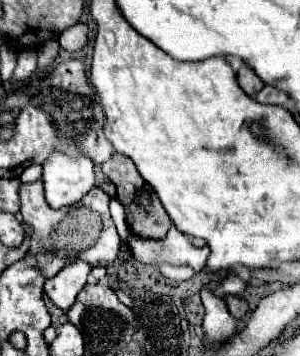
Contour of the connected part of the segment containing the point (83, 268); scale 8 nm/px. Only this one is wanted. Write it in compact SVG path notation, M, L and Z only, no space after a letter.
M81 259L67 263L55 277L49 277L45 281L45 293L59 309L67 311L75 303L77 293L85 287L89 271L91 265Z

